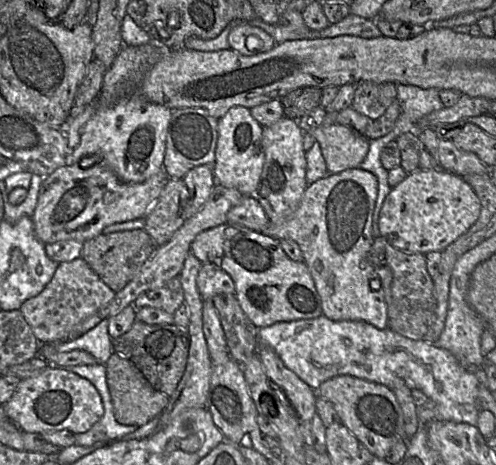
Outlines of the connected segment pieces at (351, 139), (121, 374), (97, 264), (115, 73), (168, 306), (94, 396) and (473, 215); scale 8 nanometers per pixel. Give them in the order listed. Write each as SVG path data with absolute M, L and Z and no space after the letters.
M333 124L309 133L321 147L329 174L359 168L369 151L370 141L350 127Z
M113 353L105 367L114 416L119 424L140 428L152 419L159 417L165 410L170 397L155 390L131 361Z
M143 229L131 230L100 234L85 241L80 258L109 288L118 293L139 273L155 249L156 245L146 231Z
M154 42L139 46L123 46L104 74L101 90L96 100L96 111L82 127L79 145L67 159L68 166L78 164L84 155L97 155L100 162L109 167L125 183L142 183L163 170L166 135L172 110L147 101L139 94L138 90L152 66L172 50L165 45Z
M176 277L160 288L141 294L133 306L137 310L153 307L174 314L184 302L184 291L179 278Z
M49 366L35 377L21 379L11 399L3 405L6 416L22 431L33 434L68 430L85 433L104 414L104 406L96 387L64 368Z
M441 168L417 170L392 188L384 200L378 227L380 236L405 253L442 252L477 221L480 201L460 176Z

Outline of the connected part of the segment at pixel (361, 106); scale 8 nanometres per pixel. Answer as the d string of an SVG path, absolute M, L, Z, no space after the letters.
M361 81L356 90L351 107L371 119L378 119L397 100L397 85L392 82L374 83Z

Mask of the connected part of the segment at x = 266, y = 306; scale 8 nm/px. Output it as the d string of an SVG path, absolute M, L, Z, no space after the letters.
M225 223L198 234L190 253L202 265L215 265L230 275L241 308L259 329L278 322L323 316L321 299L307 265L291 260L275 238Z

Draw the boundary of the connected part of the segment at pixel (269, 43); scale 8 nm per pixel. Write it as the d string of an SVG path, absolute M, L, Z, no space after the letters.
M243 22L232 28L228 44L229 49L244 56L253 56L271 50L276 43L264 30Z

